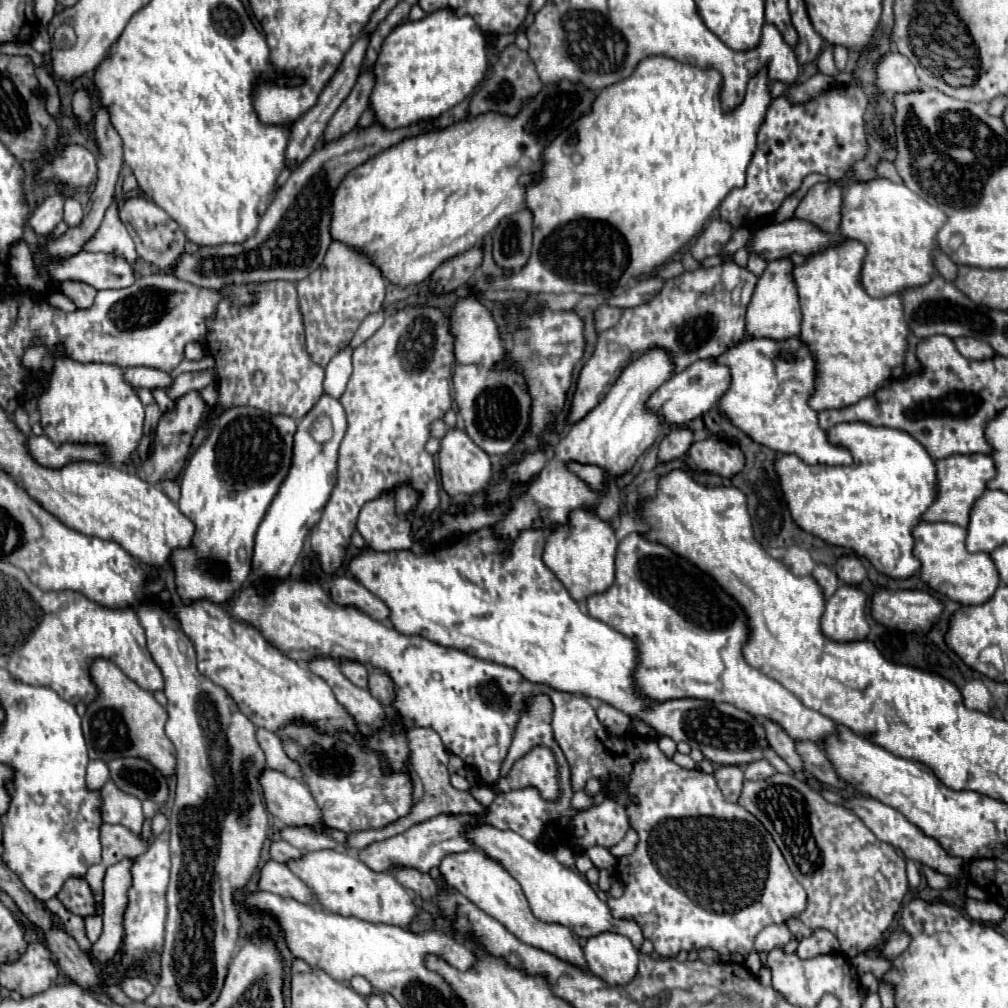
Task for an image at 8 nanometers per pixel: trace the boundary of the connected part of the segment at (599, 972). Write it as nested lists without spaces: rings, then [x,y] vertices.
[[[604,932],[588,938],[584,958],[590,972],[612,986],[632,982],[638,972],[638,952],[626,936],[616,932]]]

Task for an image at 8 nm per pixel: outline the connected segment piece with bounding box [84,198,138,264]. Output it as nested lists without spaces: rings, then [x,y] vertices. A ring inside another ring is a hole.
[[[112,198],[112,204],[108,206],[104,220],[96,232],[96,236],[84,246],[86,252],[114,252],[122,258],[126,258],[130,264],[136,264],[136,250],[134,250],[134,242],[132,236],[128,234],[126,224],[120,220],[118,216],[118,202],[116,198]]]

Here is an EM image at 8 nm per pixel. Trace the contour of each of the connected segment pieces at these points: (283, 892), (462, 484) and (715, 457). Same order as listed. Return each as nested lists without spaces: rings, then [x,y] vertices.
[[[268,860],[262,866],[258,888],[286,898],[294,898],[298,902],[310,902],[314,898],[312,890],[298,876],[294,876],[286,864],[280,864],[274,860]]]
[[[450,428],[446,436],[440,440],[440,452],[438,452],[438,468],[440,468],[440,480],[444,490],[456,498],[456,496],[472,496],[482,492],[490,480],[492,480],[492,462],[490,456],[478,448],[468,434],[462,428]]]
[[[708,436],[690,446],[686,462],[696,470],[708,470],[724,478],[730,478],[744,468],[744,452],[728,440]]]

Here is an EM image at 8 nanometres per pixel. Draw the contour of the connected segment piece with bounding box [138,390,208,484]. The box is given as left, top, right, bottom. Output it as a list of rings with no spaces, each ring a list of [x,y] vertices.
[[[192,390],[184,396],[178,398],[178,404],[176,404],[176,410],[172,412],[166,412],[160,422],[158,422],[158,428],[156,428],[156,434],[154,434],[154,442],[152,442],[152,454],[140,464],[138,468],[138,476],[150,484],[158,484],[160,480],[166,480],[166,478],[178,478],[182,474],[182,468],[188,460],[188,452],[190,452],[190,442],[192,442],[192,436],[198,428],[198,422],[202,418],[202,414],[206,412],[206,402],[202,400],[200,392],[198,390]]]

